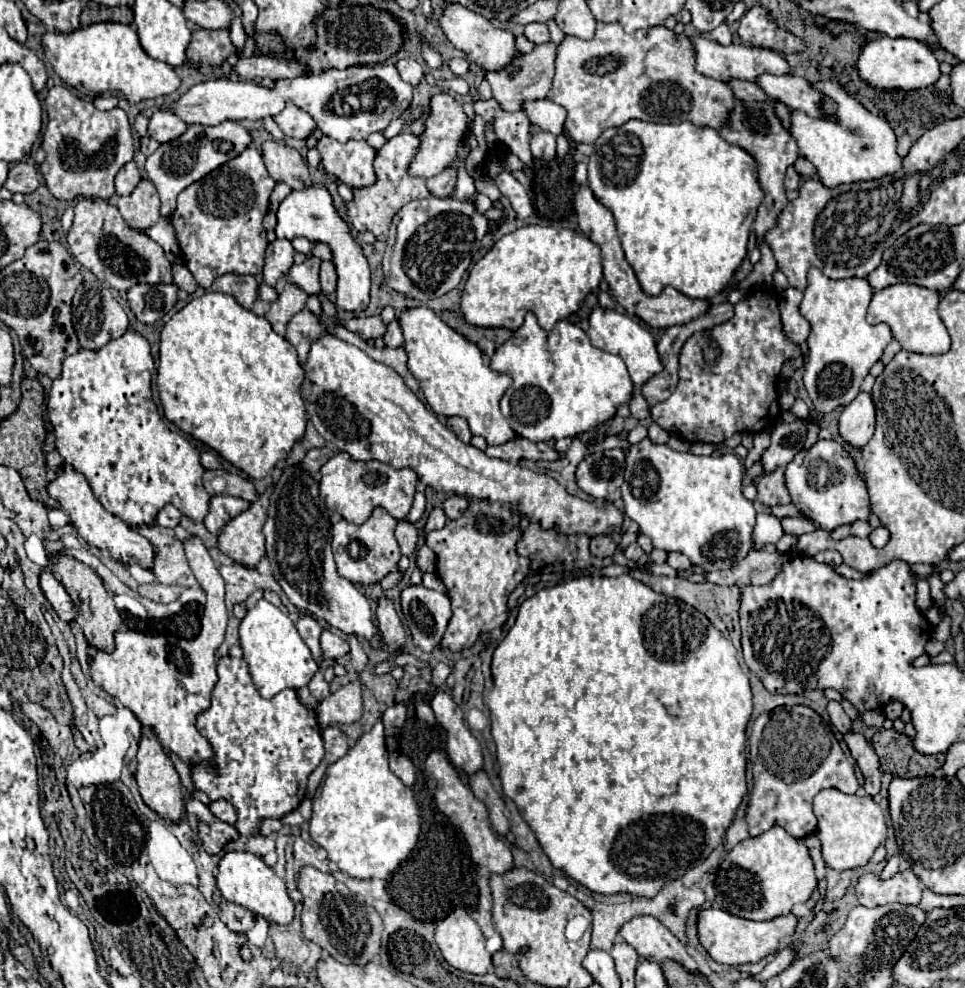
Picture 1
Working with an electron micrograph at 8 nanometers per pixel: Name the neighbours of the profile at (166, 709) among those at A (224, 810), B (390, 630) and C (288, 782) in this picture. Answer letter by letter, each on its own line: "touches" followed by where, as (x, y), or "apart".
A: apart
B: apart
C: touches (199, 729)

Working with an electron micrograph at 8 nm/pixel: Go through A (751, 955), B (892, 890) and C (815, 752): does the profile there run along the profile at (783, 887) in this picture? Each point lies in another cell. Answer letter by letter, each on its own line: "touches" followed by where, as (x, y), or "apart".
A: touches (748, 918)
B: apart
C: touches (781, 828)

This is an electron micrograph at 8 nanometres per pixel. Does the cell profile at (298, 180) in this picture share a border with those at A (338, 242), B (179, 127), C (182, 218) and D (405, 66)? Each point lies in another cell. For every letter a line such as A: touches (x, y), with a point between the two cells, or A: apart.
A: touches (303, 189)
B: apart
C: touches (267, 168)
D: apart

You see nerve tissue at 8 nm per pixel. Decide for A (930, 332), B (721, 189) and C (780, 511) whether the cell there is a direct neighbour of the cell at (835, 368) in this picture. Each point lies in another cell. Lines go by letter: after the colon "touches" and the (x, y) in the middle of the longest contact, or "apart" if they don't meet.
A: touches (880, 322)
B: apart
C: apart

